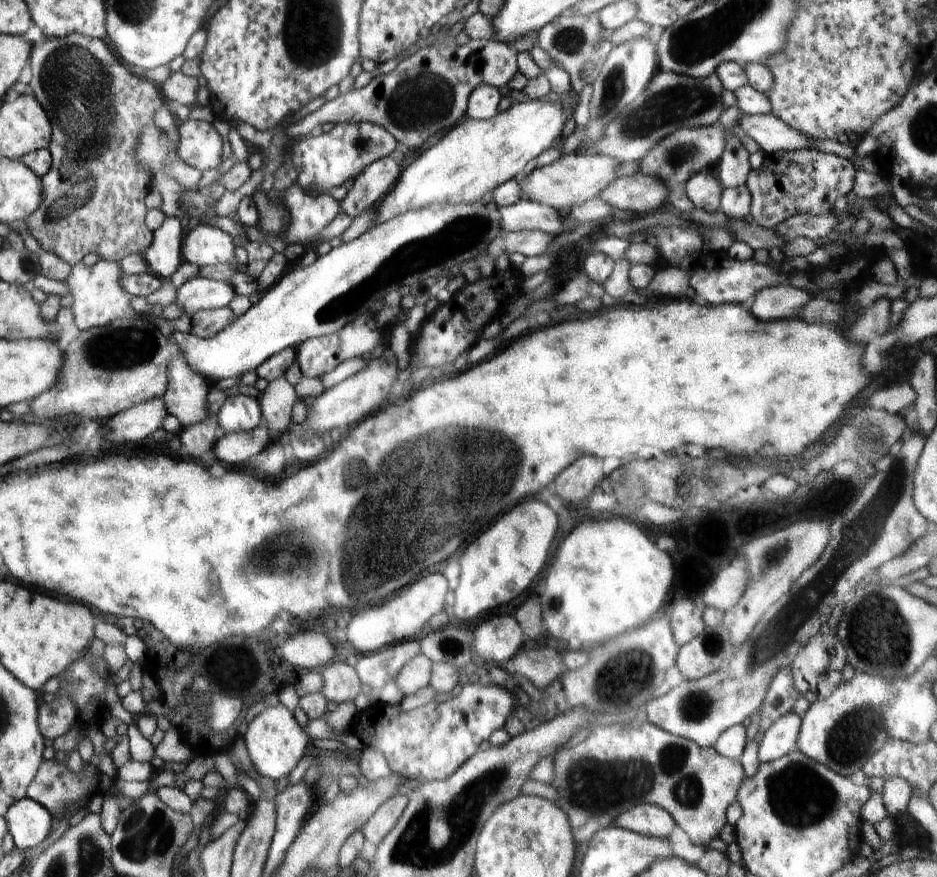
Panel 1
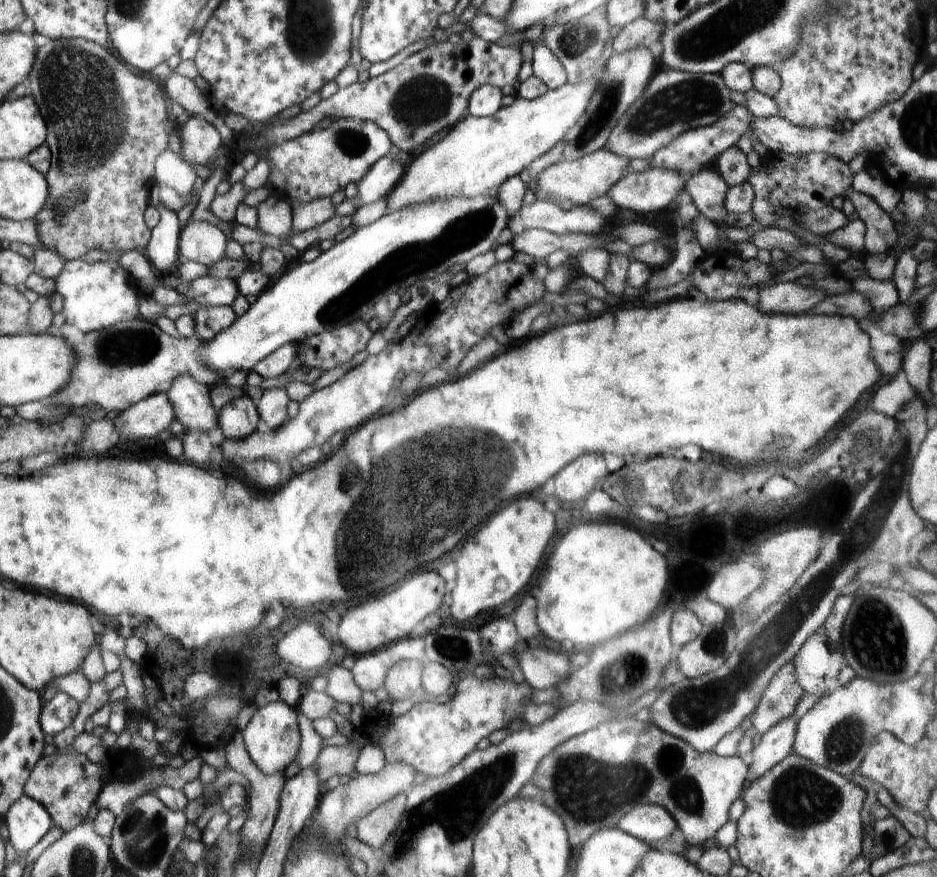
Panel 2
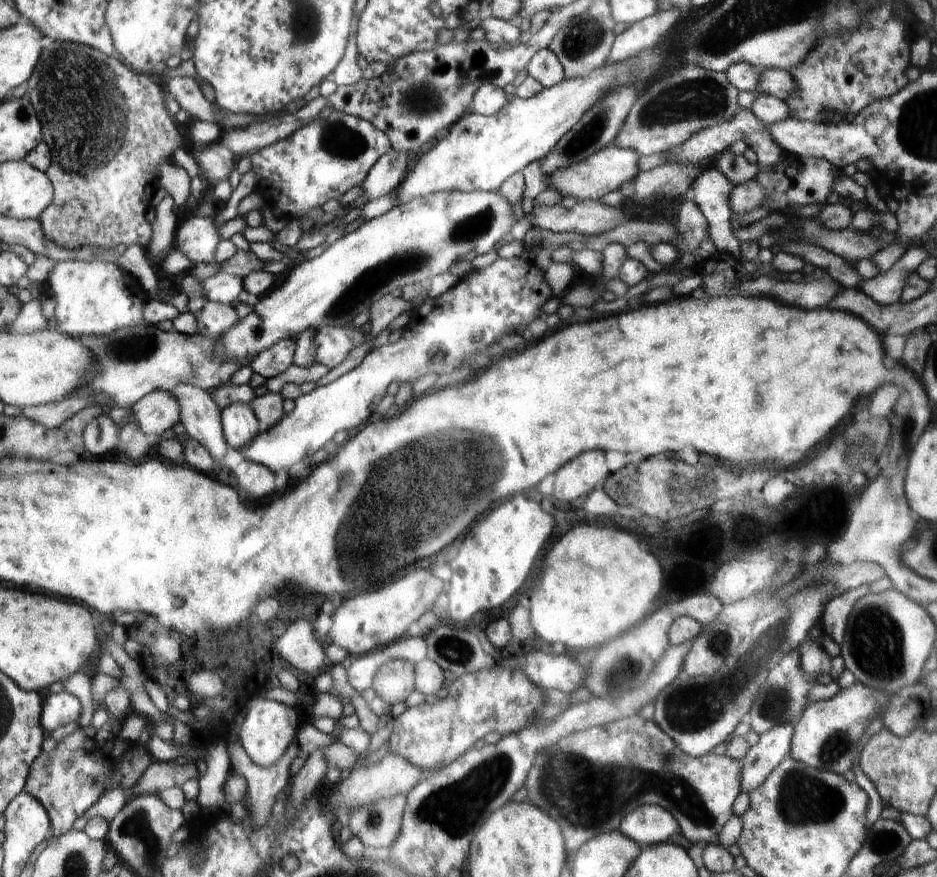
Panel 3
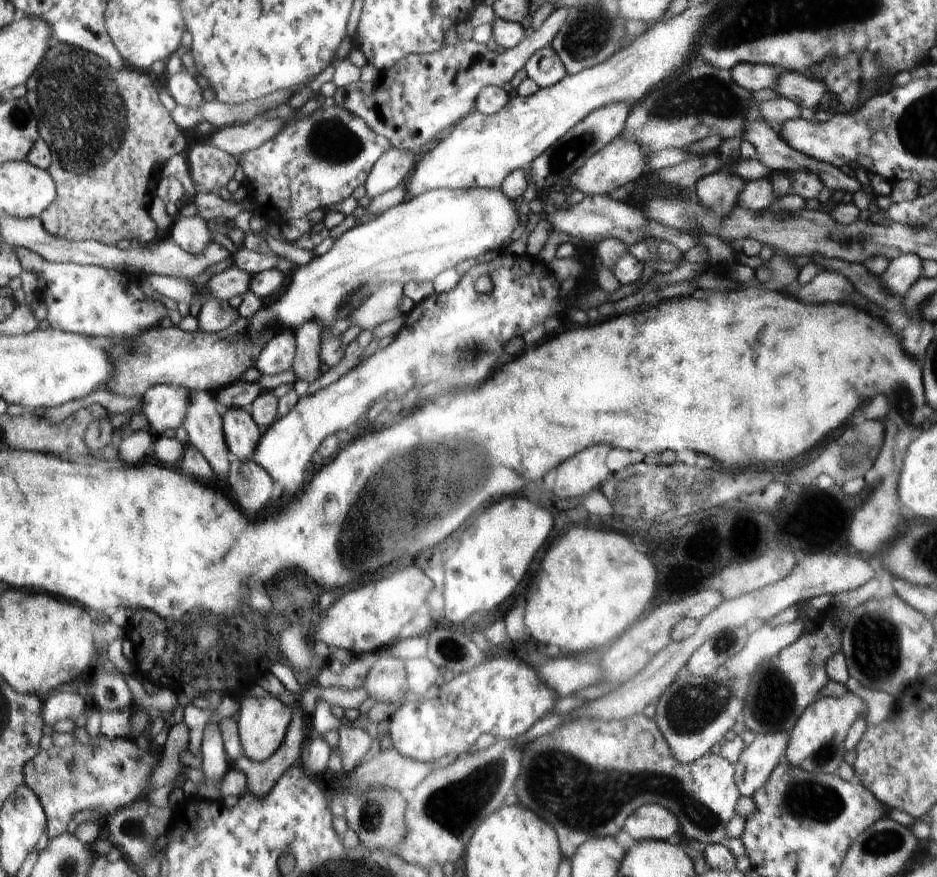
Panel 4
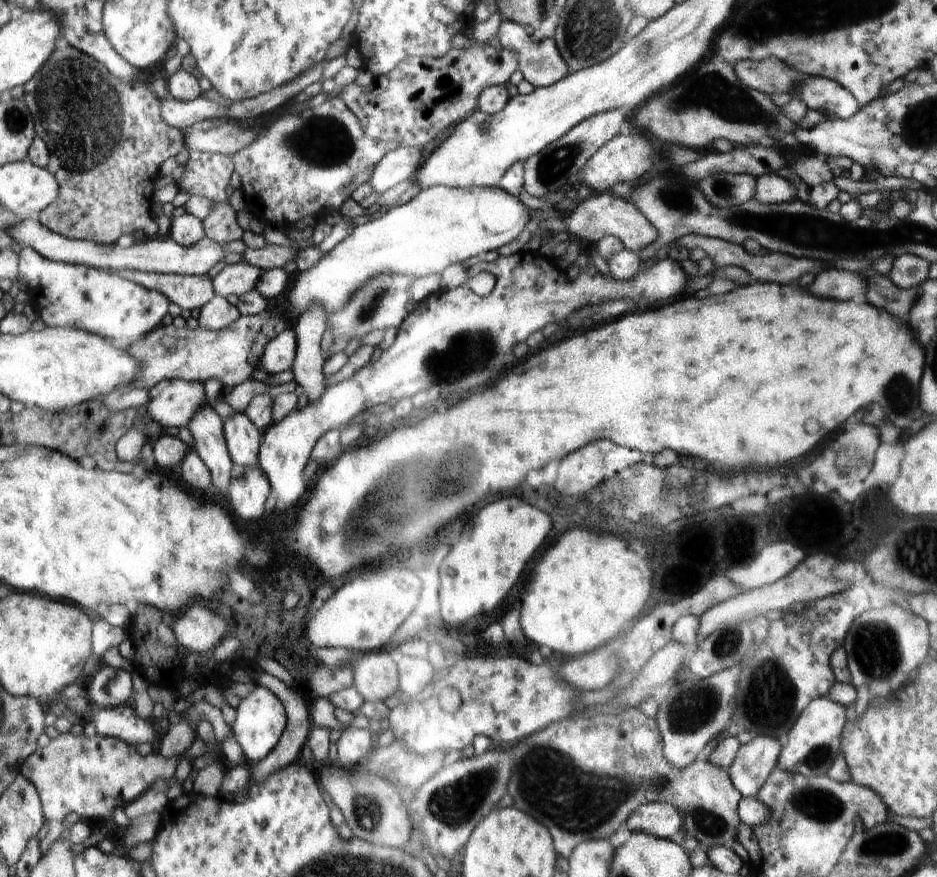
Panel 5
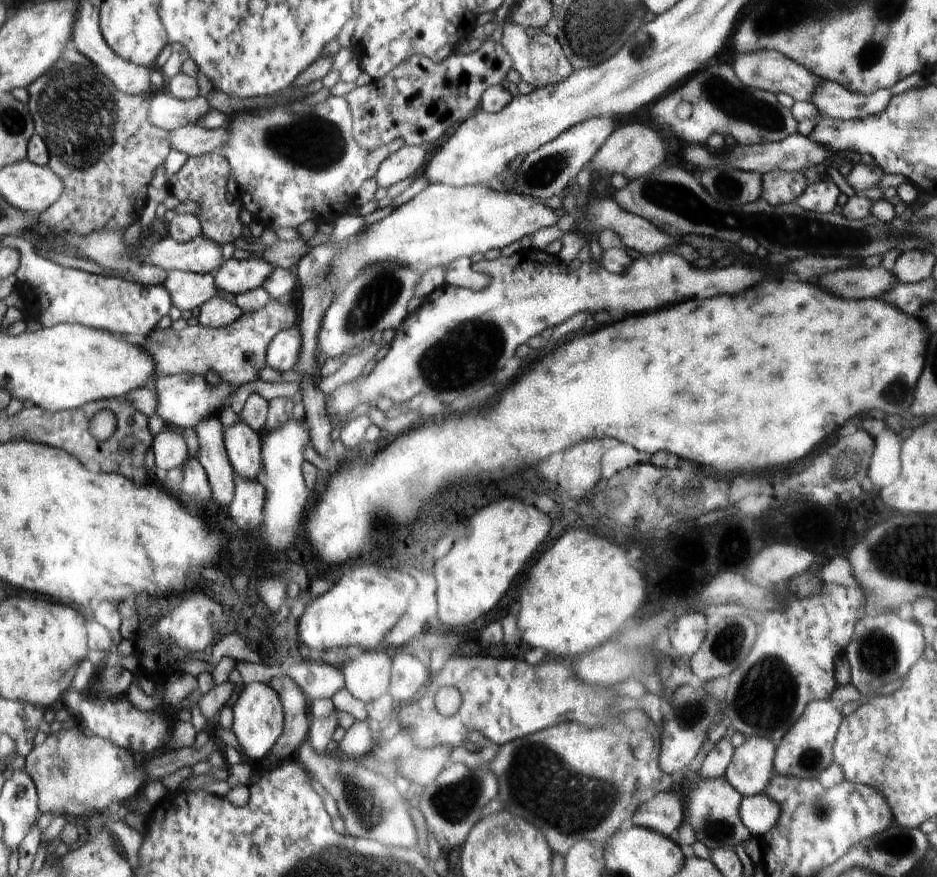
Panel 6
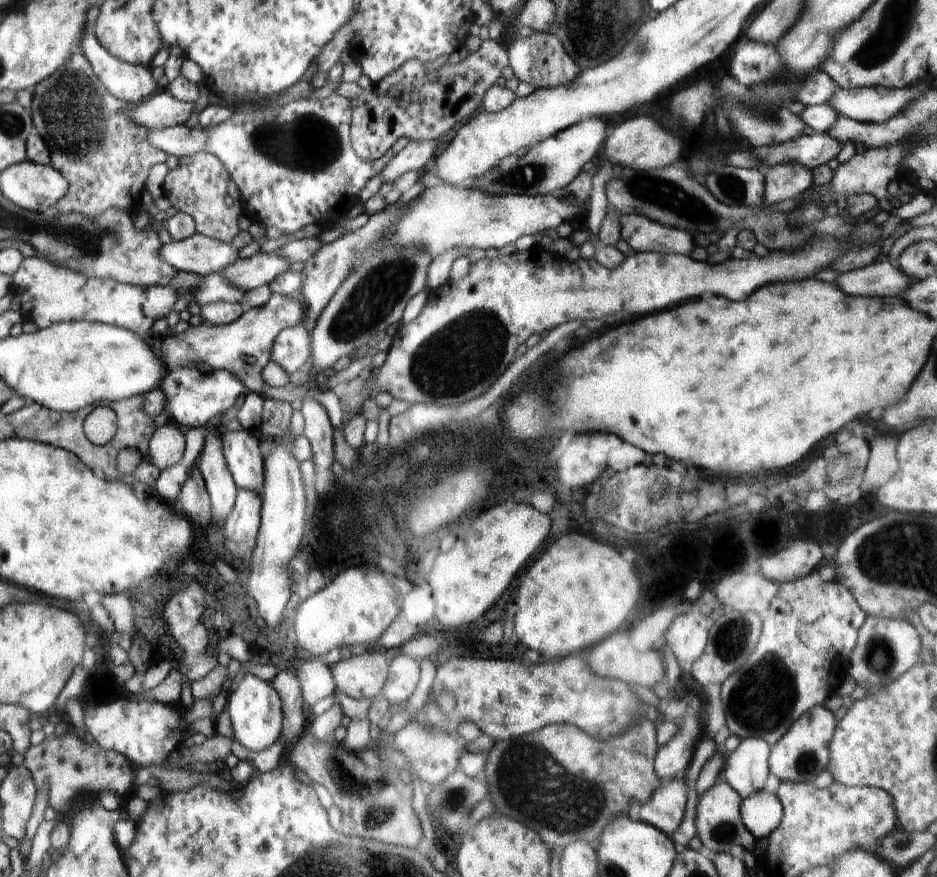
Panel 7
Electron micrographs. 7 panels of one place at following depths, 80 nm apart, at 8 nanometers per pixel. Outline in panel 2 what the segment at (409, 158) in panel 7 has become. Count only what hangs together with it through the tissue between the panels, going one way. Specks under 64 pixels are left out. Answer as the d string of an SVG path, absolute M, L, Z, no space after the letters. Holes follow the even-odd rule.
M386 156L379 158L363 179L358 182L358 193L355 196L358 204L372 204L380 198L386 198L389 192L398 184L405 173L405 167Z

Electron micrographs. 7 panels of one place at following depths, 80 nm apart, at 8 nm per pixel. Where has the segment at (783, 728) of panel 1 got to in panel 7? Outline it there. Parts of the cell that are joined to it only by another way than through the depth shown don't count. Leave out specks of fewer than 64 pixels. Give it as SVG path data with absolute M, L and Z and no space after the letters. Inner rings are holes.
M761 738L741 739L738 747L728 754L722 778L743 798L762 791L770 774L769 756L771 745Z

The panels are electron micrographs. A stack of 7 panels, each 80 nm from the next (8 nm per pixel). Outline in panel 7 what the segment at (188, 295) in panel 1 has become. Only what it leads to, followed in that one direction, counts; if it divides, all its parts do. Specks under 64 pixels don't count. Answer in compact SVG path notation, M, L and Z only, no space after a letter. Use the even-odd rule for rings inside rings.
M257 252L247 259L237 258L220 274L242 292L269 285L277 276L290 269L291 262L277 252Z

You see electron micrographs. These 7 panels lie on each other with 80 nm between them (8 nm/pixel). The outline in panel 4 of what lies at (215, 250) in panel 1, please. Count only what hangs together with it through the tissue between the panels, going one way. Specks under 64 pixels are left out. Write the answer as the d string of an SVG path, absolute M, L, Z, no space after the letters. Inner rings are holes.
M178 215L169 229L168 236L181 249L196 255L200 255L207 244L213 241L208 221L198 215L193 217Z

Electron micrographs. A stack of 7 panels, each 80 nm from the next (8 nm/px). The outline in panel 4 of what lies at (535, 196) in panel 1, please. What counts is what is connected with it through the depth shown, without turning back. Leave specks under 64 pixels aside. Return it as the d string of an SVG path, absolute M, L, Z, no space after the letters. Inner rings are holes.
M620 135L613 138L604 148L590 155L588 160L570 177L570 182L585 196L609 195L617 188L634 186L635 181L647 170L647 158L639 144L626 141Z

